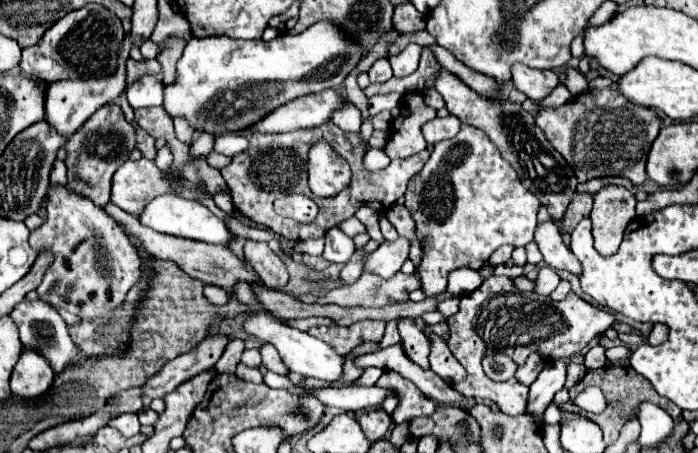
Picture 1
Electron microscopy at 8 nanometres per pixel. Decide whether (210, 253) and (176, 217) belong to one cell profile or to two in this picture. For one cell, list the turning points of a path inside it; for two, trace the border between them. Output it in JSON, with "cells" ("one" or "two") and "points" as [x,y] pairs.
{"cells":"two","points":[[138,215],[141,224],[153,229],[155,232],[211,244],[227,245]]}

